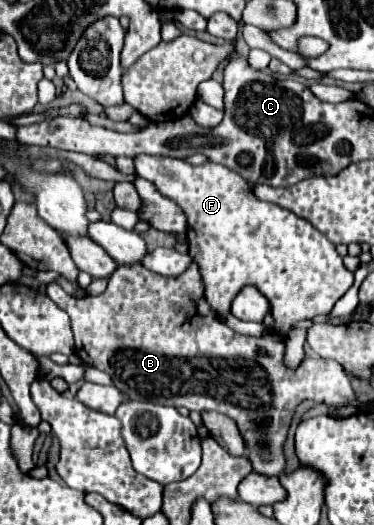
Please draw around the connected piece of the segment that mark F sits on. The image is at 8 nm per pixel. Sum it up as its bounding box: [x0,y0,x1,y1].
[134,155,354,337]

